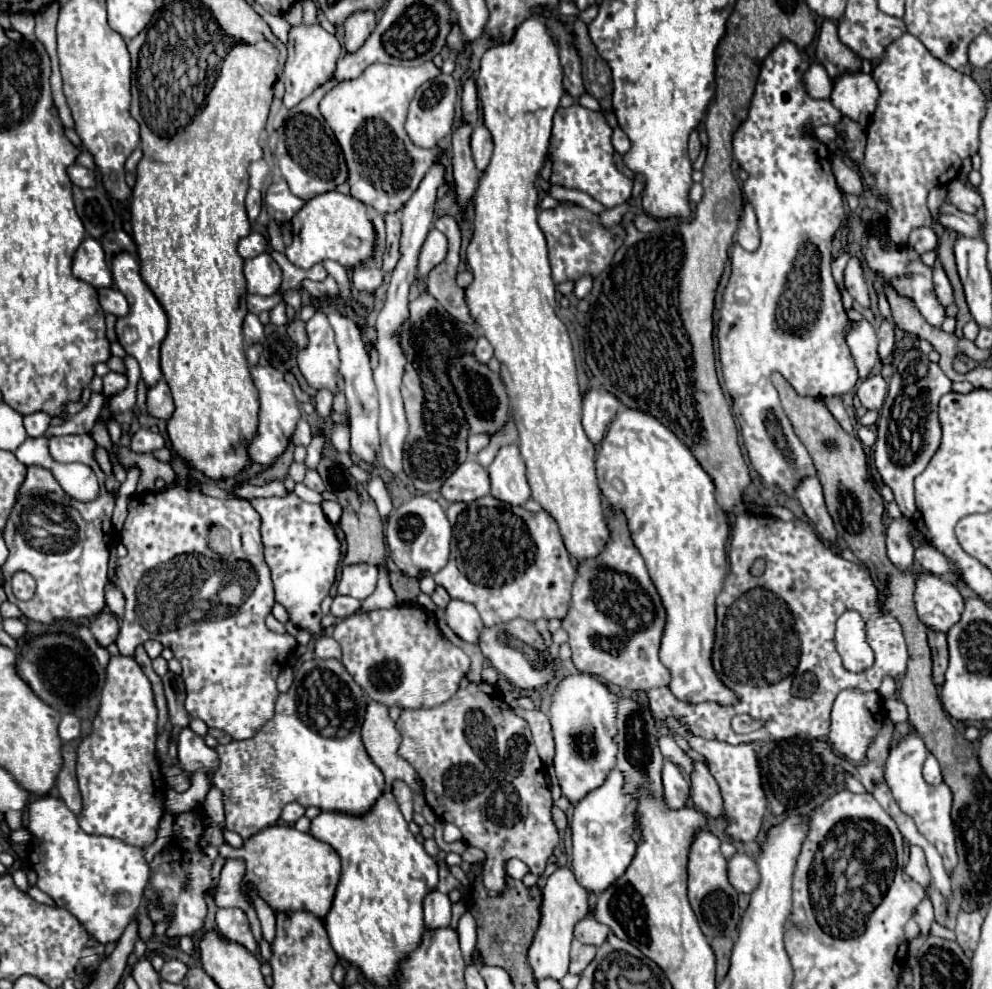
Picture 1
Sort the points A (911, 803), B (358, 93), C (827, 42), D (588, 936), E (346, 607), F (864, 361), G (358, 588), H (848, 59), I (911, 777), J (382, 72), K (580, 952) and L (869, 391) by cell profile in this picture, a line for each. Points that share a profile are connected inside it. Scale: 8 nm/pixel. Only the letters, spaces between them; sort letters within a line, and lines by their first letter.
A I
B J
C H
D
E
F
G
K
L

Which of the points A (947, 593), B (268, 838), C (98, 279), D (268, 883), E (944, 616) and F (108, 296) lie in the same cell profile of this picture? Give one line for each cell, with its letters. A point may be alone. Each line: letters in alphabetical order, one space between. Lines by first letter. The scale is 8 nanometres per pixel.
A E
B D
C
F

